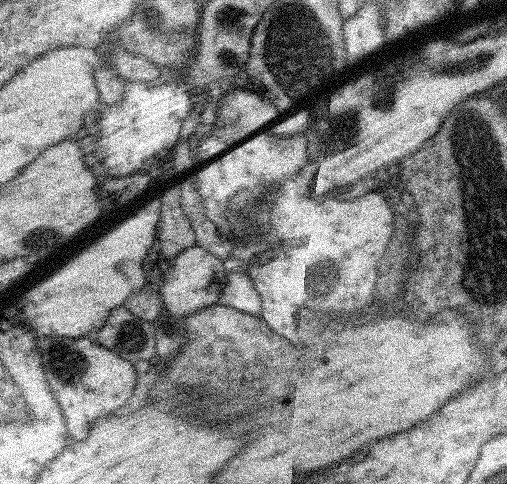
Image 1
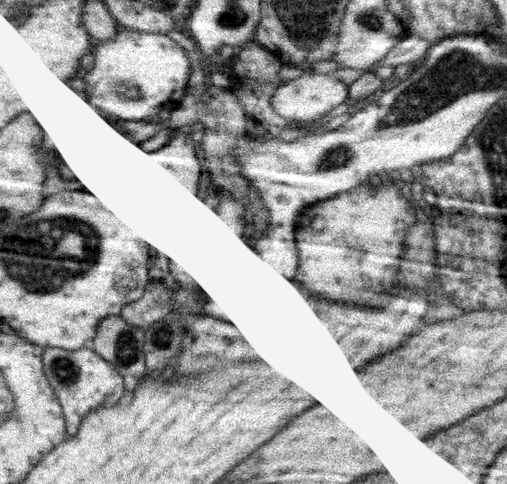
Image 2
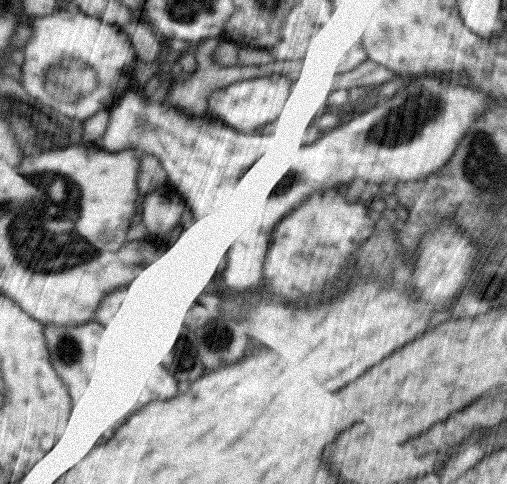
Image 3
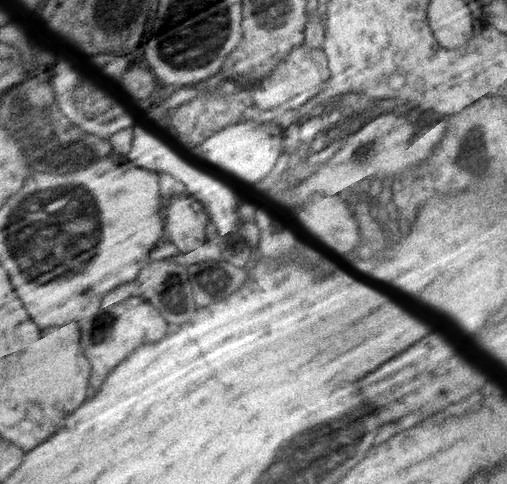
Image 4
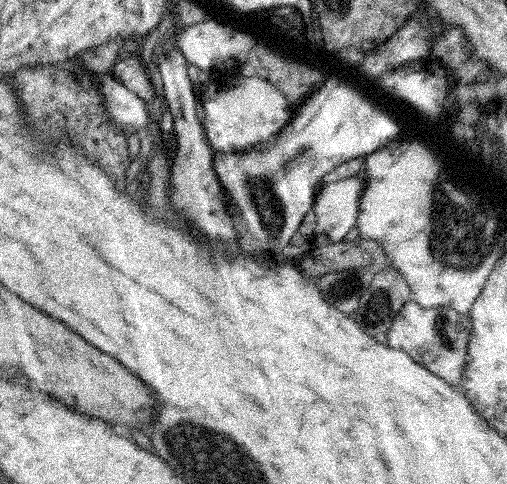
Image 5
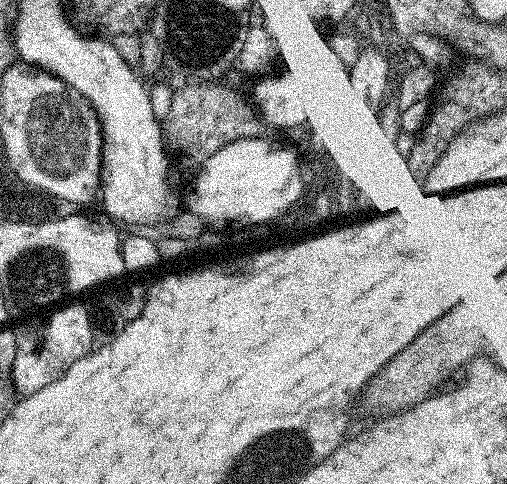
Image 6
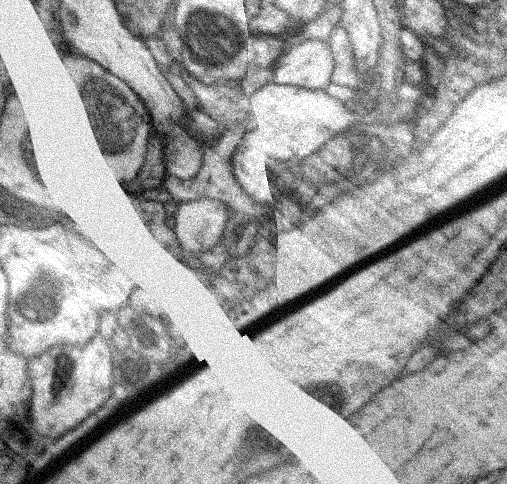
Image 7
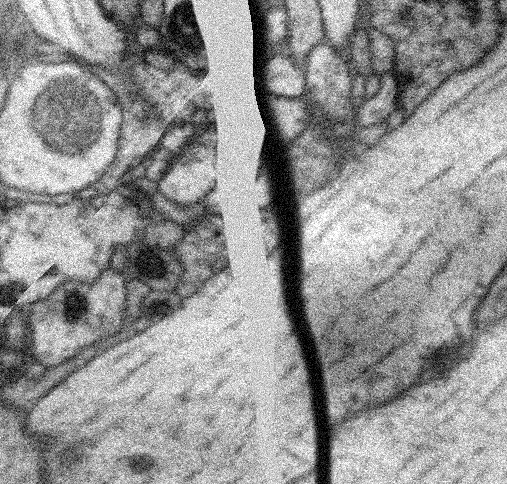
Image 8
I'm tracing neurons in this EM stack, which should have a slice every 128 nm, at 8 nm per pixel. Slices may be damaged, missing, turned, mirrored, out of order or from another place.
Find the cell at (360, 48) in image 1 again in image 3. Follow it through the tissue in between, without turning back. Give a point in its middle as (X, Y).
(309, 30)

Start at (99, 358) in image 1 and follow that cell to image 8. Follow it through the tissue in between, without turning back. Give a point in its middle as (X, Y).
(60, 324)

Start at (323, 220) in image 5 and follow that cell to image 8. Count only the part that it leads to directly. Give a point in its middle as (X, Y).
(195, 172)

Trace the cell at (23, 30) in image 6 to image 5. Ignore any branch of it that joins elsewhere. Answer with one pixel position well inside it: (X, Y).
(349, 115)

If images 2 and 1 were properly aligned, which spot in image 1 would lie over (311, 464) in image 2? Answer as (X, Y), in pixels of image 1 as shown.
(321, 427)

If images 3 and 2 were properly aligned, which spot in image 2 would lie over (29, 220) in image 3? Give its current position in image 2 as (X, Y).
(10, 240)

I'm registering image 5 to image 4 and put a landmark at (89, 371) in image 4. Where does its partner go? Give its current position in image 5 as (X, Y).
(451, 376)

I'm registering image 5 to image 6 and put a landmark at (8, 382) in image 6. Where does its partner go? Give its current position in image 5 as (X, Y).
(478, 370)

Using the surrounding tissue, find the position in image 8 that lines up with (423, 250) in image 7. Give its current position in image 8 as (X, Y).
(416, 283)

